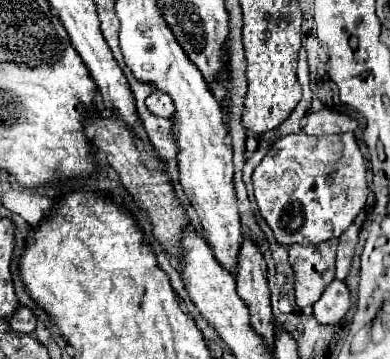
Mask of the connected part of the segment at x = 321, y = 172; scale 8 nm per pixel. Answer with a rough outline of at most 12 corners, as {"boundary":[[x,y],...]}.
{"boundary":[[349,132],[279,138],[255,168],[277,244],[341,236],[345,280],[367,202]]}

